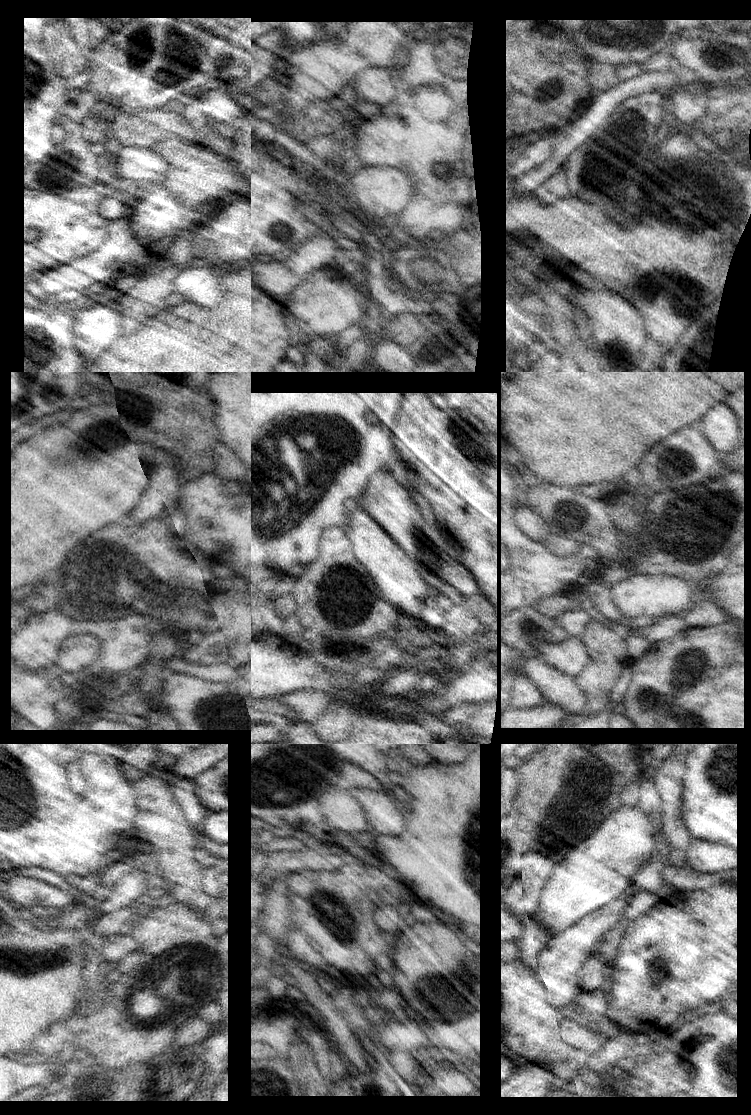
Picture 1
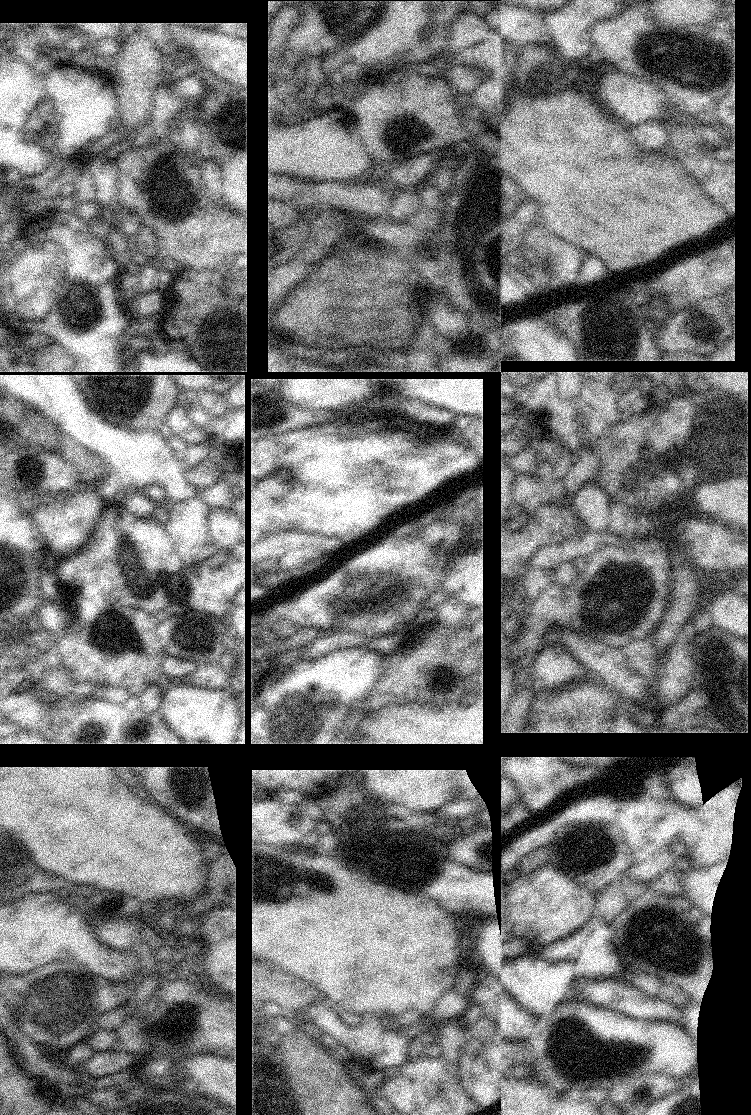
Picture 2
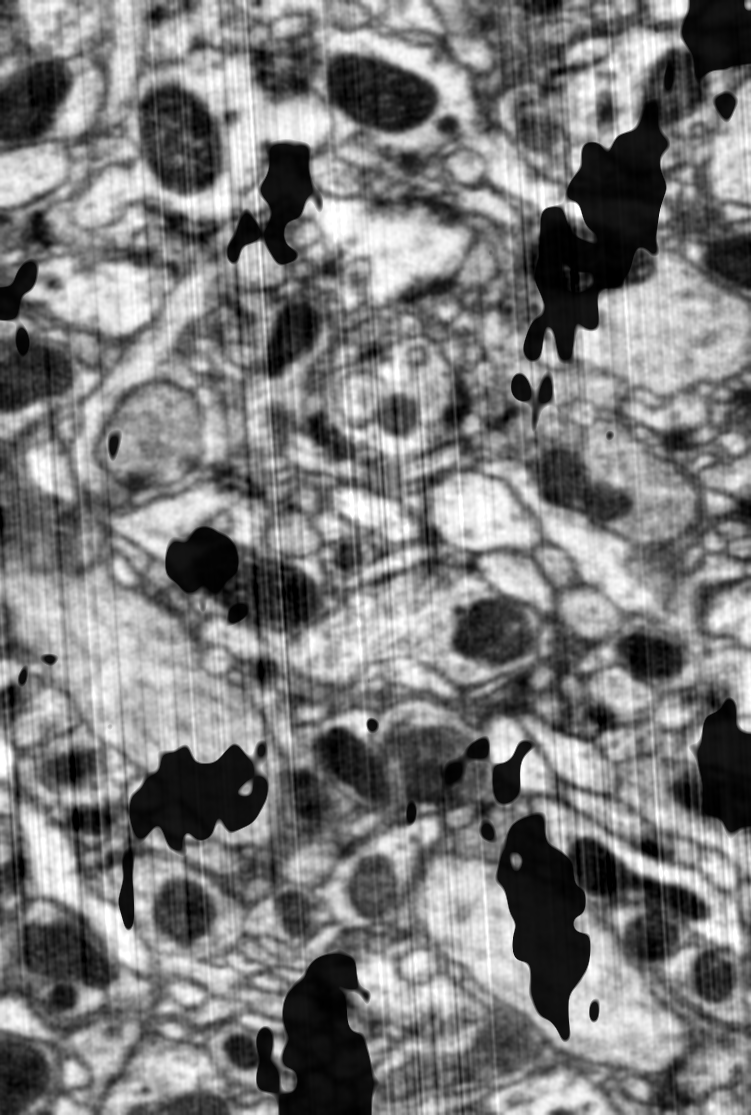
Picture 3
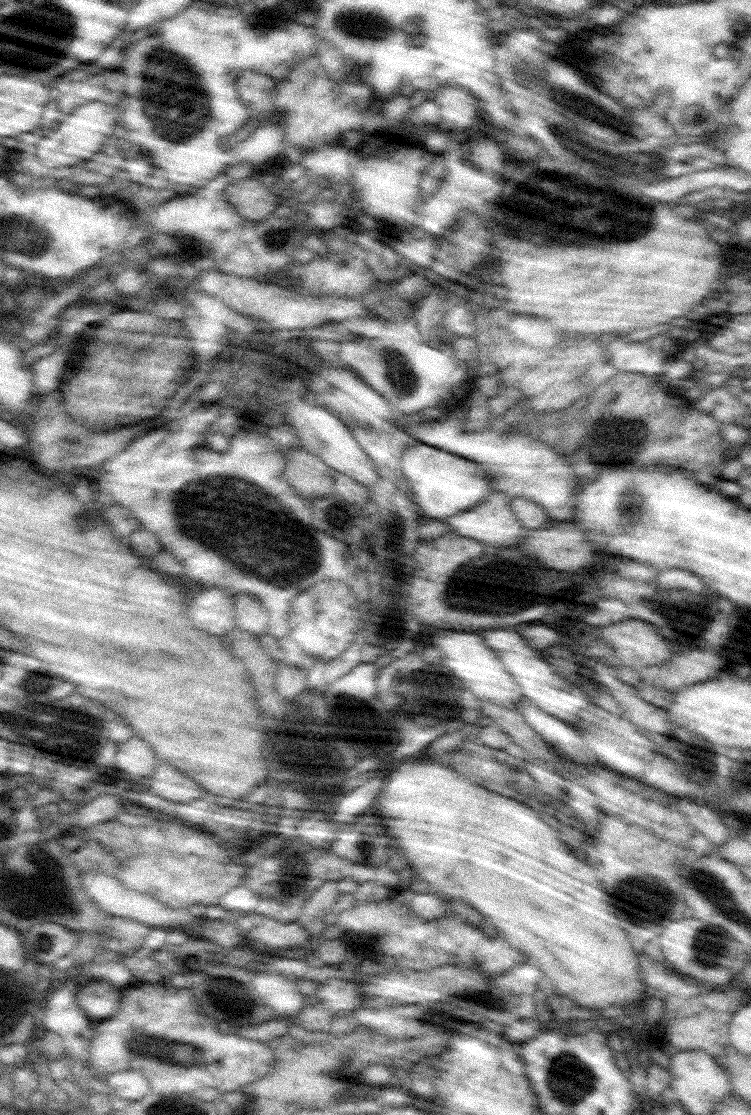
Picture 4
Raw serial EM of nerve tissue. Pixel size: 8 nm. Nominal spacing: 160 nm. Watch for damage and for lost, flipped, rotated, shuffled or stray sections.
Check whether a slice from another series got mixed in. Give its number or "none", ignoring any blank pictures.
none

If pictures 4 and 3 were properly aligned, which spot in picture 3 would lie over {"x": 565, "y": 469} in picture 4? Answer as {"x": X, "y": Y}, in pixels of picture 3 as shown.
{"x": 564, "y": 504}

